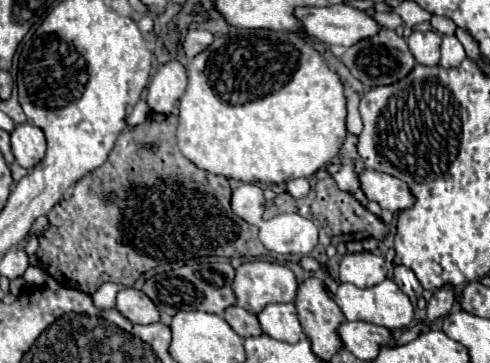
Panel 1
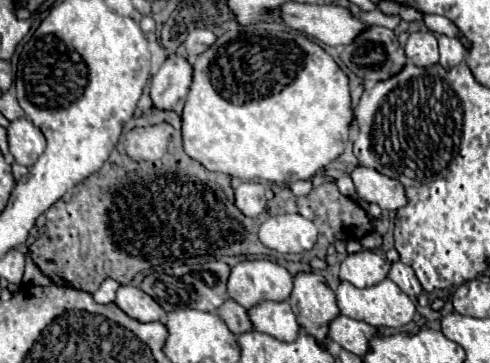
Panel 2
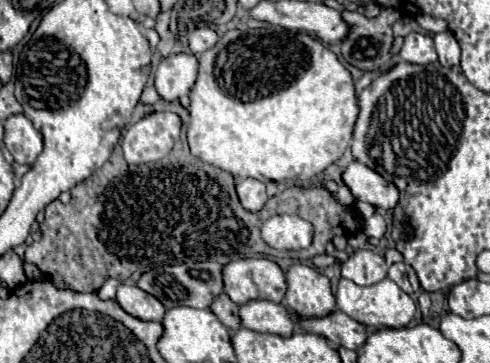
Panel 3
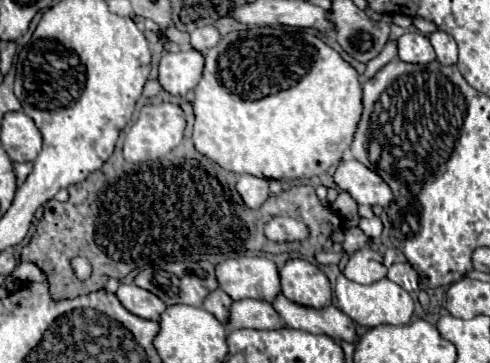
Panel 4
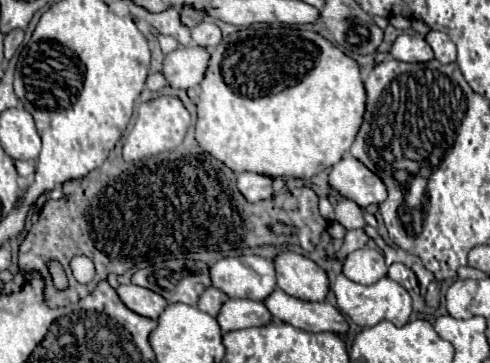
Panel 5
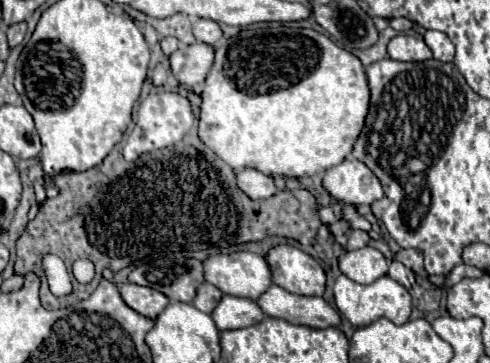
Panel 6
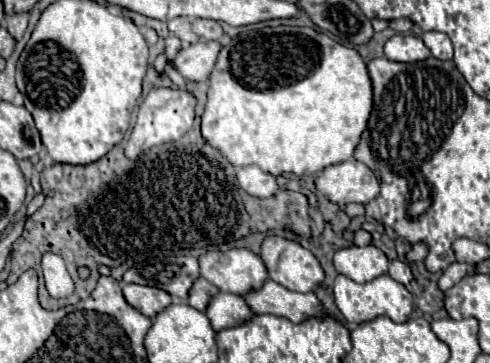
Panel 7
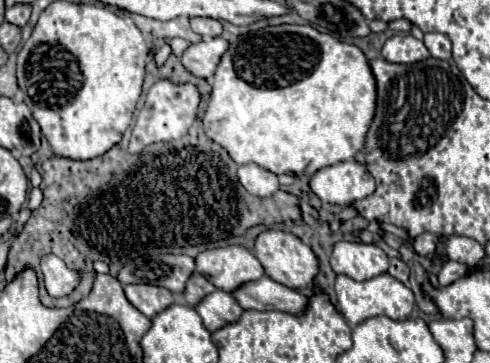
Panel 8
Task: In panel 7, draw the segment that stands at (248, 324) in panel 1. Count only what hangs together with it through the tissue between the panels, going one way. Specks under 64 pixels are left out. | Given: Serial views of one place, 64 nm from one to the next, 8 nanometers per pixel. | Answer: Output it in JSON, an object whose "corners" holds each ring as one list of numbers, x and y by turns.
{"corners":[[200,278,196,280,196,284,192,286,192,292,190,292,190,298,188,298,188,304,196,310,206,310,206,306,210,304,210,300,218,294,218,288,214,284,210,284,208,280]]}

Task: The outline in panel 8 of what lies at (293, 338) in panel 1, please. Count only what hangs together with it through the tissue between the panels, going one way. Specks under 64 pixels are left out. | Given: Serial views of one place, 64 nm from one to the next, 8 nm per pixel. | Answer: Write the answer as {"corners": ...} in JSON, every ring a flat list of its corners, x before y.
{"corners":[[216,290,216,292,212,292,212,296,206,296,196,306,196,312,202,316,204,326,210,332,216,332,218,328,224,328,232,322,238,322,244,308,236,302,236,298,232,294]]}

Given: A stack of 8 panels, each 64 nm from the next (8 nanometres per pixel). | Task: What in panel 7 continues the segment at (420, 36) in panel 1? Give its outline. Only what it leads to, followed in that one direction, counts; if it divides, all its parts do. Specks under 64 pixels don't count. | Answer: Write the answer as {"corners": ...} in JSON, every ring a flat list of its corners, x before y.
{"corners":[[396,34,386,42,384,54,388,60,394,62,420,62,430,56,430,50,424,46,422,38,418,36]]}

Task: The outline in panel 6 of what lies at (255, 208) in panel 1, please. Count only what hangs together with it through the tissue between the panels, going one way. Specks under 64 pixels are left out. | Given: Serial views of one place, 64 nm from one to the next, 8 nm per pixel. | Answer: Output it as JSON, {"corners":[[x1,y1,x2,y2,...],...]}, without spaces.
{"corners":[[252,168,242,170,238,174,238,188,252,200,262,200,262,198,270,198,276,192,274,180,262,172,256,172]]}

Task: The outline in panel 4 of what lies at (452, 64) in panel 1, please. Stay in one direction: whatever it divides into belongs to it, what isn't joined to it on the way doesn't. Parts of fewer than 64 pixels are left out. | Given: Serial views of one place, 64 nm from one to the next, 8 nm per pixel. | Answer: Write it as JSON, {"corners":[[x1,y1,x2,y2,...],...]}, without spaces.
{"corners":[[438,30,438,32,430,34,430,42,432,42,434,50,436,50,436,58,438,58,440,64,452,66,452,64,458,62,458,46,452,40,452,36]]}

